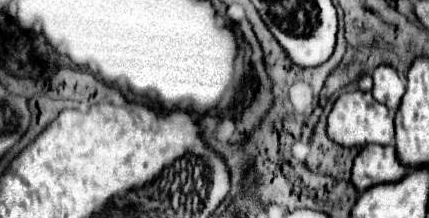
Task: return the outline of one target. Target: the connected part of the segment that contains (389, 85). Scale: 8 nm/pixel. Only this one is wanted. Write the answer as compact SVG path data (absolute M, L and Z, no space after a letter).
M380 64L374 74L374 88L372 94L378 102L386 104L390 112L396 112L400 106L400 100L404 96L404 82L398 76L398 72L390 64Z

